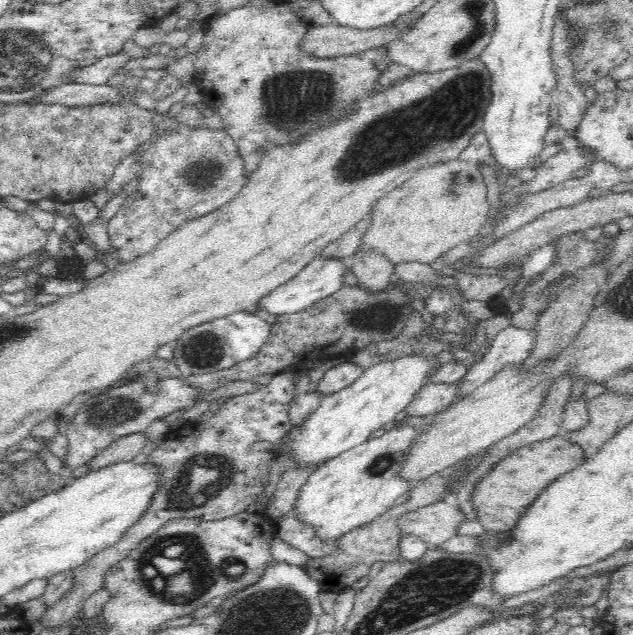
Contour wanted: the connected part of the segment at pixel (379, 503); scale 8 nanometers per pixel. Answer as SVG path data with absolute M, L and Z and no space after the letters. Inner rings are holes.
M410 425L396 427L328 459L299 488L291 514L304 524L311 524L320 540L337 540L352 529L372 522L414 487L414 481L400 478L398 472L403 468L410 445L422 433L423 430Z

